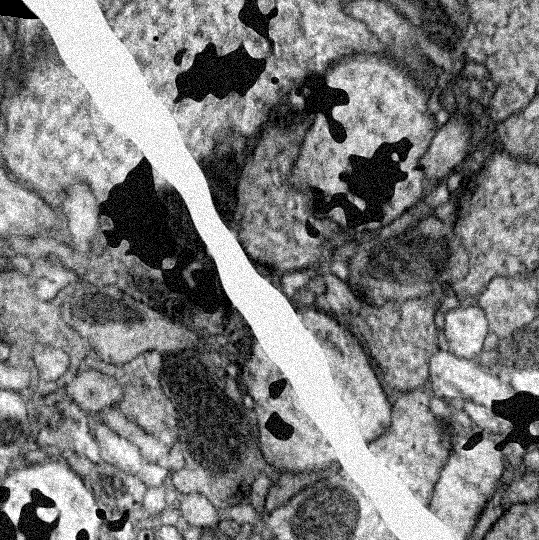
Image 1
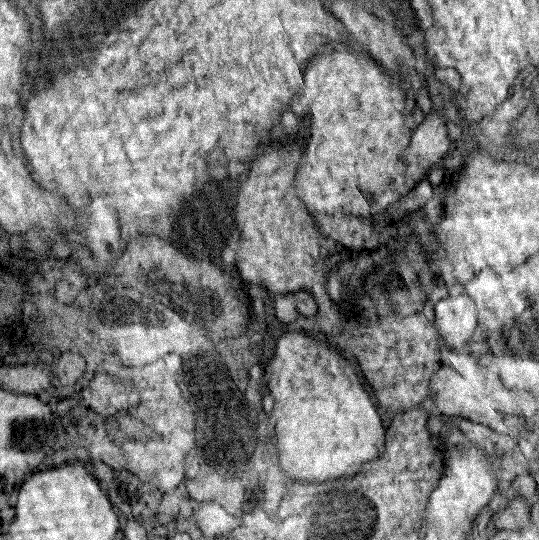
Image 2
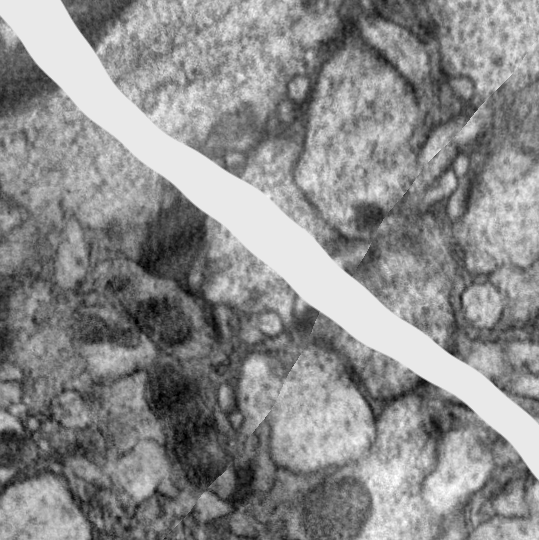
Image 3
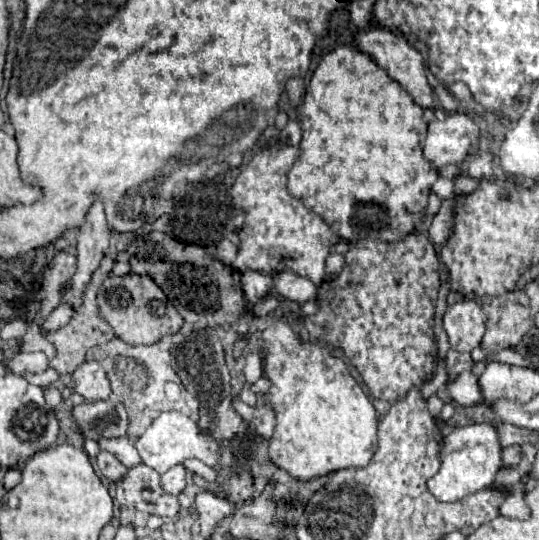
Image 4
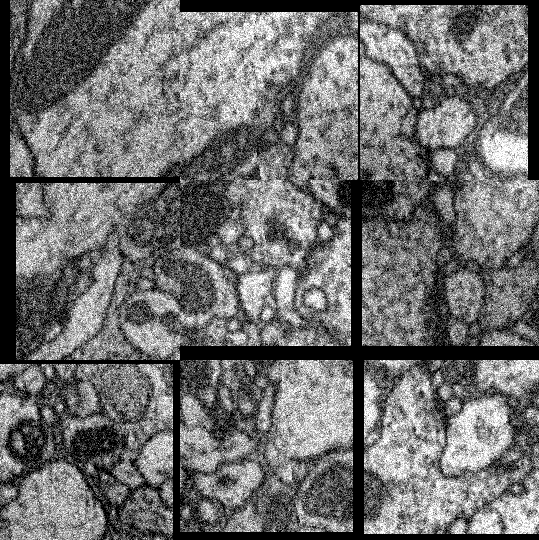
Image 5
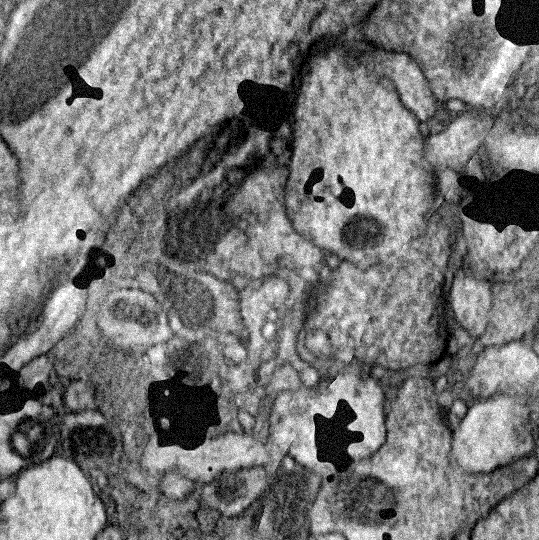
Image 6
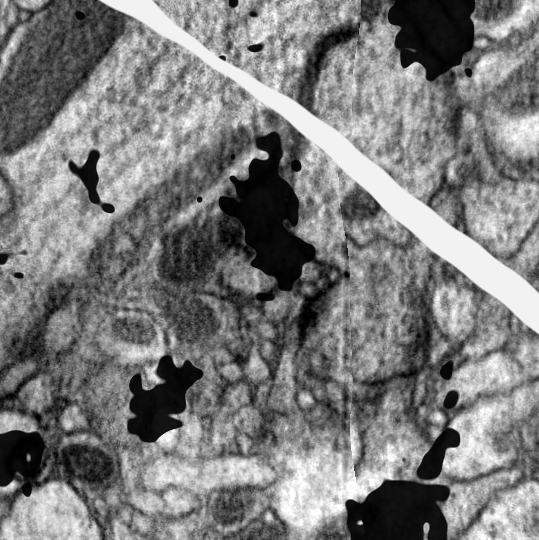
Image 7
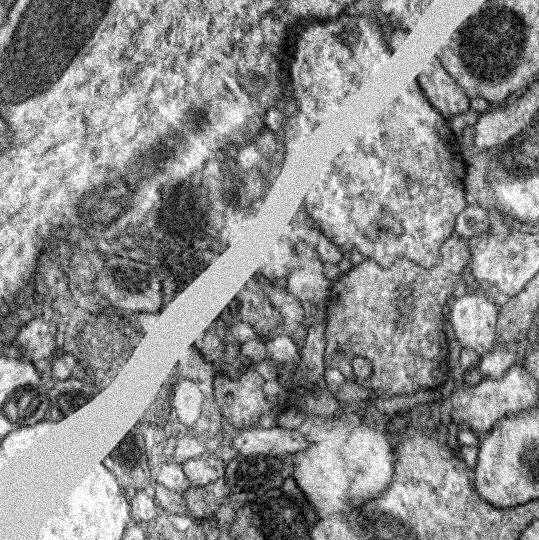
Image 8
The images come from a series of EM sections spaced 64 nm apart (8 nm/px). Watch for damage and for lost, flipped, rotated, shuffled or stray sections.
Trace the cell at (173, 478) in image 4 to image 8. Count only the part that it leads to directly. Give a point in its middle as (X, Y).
(202, 471)

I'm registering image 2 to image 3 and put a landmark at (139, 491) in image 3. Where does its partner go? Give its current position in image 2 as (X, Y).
(168, 477)

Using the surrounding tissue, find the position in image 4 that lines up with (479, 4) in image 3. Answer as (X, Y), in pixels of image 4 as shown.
(470, 10)

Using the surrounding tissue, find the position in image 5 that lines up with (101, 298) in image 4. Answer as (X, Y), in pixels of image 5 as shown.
(118, 315)

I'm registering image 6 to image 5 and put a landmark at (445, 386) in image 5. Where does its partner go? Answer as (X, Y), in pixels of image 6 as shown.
(450, 392)

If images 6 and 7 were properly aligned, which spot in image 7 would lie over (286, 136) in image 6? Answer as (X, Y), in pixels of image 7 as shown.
(291, 147)

